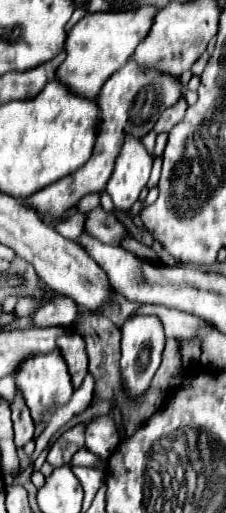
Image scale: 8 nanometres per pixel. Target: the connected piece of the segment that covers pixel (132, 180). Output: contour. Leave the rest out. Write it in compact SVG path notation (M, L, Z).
M126 135L114 173L106 185L106 193L112 197L118 211L128 211L138 201L142 187L148 183L150 169L152 155L138 137Z

